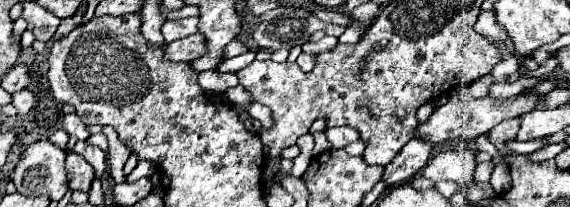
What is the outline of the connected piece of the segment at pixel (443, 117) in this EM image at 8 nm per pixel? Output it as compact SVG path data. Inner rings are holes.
M462 92L462 94L448 98L448 102L444 106L434 108L430 118L426 122L420 122L420 126L416 126L414 138L422 138L430 144L442 144L442 142L450 142L450 140L474 140L476 136L490 132L502 120L516 118L524 112L534 110L536 102L538 102L538 96L518 96L516 100L506 100L504 104L496 104L496 100L492 100L490 96L476 100Z

